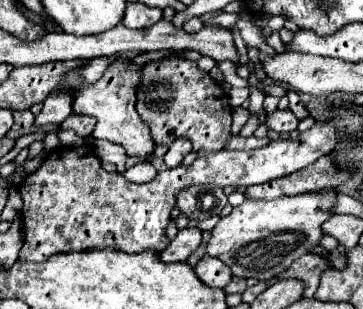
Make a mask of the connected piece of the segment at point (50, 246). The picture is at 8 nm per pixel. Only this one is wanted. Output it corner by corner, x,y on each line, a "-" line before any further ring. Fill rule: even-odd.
316,122
312,130
302,132
296,140
274,140
266,148
250,152
220,150
216,154
196,158
190,166
178,166
158,172
154,180
146,184
126,182
122,174
108,174
100,158
94,156
92,146
62,146
48,154
42,166
28,174
18,192
22,198
22,222
24,244
20,250
20,262
46,262
54,254
102,250
114,248
122,252
160,252
168,246
166,226
170,222
170,210
174,208
176,194
192,184
216,184
220,188
234,186
246,190
246,186
270,182
280,176
288,176
304,166
316,162
336,146
336,128
324,122

